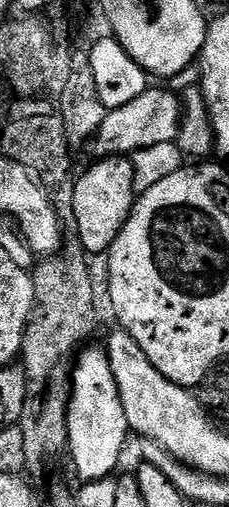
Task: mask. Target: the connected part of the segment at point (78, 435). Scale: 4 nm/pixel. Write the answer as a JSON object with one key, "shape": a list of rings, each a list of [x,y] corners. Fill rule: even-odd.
{"shape":[[[84,347],[77,357],[75,370],[71,373],[71,401],[67,407],[69,456],[75,459],[75,472],[83,482],[108,479],[118,466],[129,437],[125,410],[109,366],[107,349],[91,347]]]}

